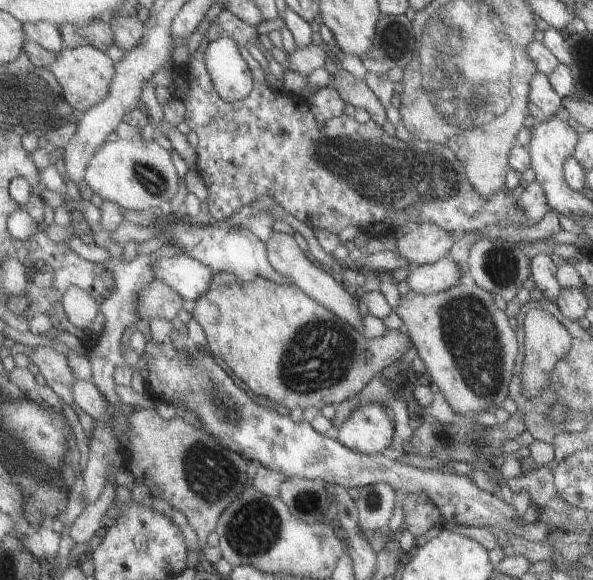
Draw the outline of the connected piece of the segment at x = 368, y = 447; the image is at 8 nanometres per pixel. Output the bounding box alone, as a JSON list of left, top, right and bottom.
[335,402,395,454]

